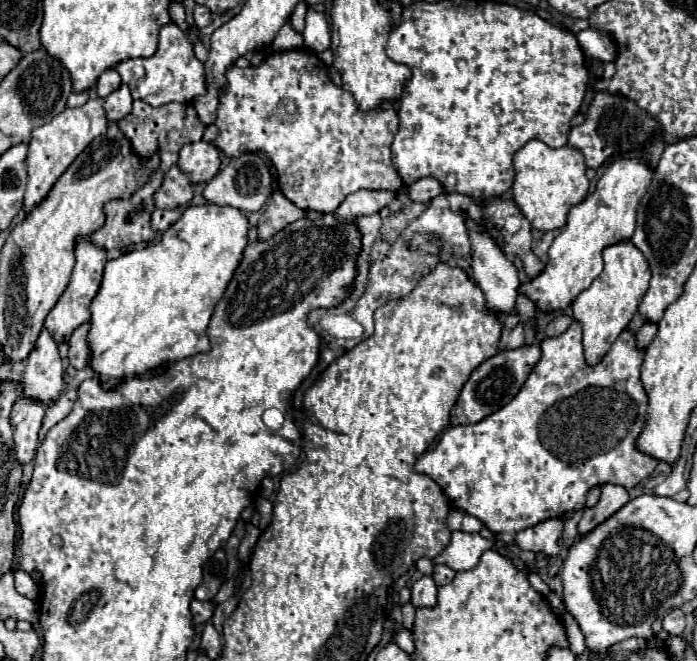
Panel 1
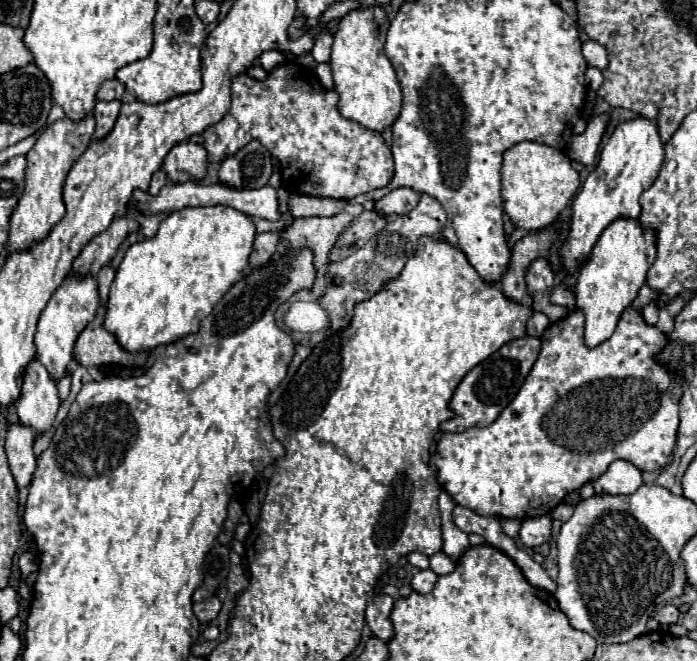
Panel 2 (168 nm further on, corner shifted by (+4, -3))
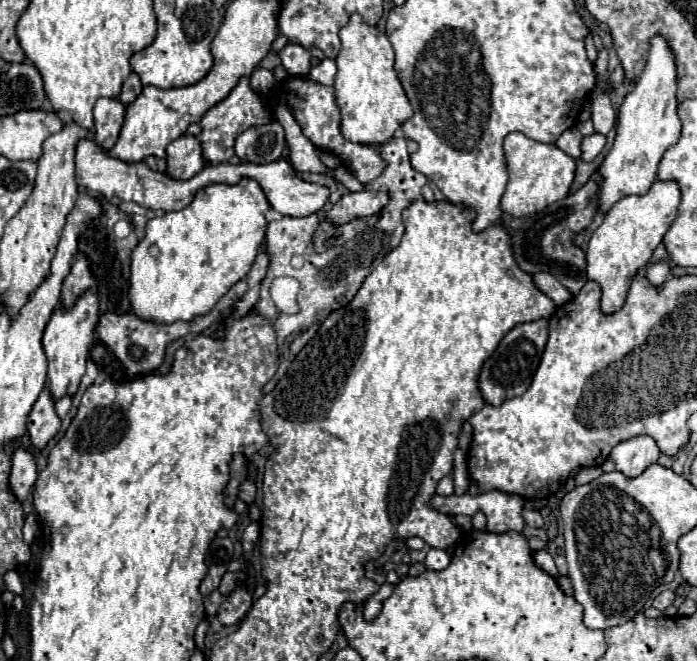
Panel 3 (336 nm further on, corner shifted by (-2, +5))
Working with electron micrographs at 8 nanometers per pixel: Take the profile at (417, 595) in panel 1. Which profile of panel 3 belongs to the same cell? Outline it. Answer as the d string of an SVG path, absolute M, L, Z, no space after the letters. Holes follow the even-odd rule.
M430 549L428 555L426 555L426 569L432 569L432 571L440 571L440 569L446 569L446 565L450 563L450 555L448 551L442 551L442 549Z

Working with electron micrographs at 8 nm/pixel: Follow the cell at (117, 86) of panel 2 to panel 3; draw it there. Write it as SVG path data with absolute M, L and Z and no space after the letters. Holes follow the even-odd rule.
M130 73L130 77L124 81L124 85L122 85L122 93L120 93L120 101L124 103L124 105L130 105L138 95L142 93L142 81L140 81L140 77L136 75L136 73Z

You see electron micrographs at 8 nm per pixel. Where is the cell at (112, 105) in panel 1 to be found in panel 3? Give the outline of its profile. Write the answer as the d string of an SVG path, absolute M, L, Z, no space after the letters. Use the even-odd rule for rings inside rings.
M98 99L94 107L96 143L108 153L116 141L124 123L124 105L118 99Z

